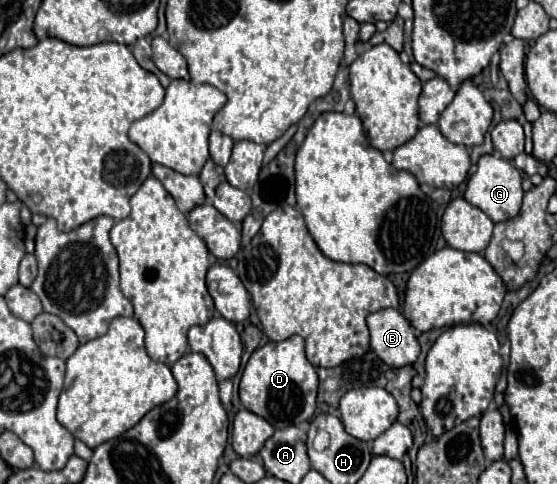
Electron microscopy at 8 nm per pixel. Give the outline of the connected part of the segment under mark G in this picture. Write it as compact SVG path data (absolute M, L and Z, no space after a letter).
M483 155L477 163L477 173L467 183L465 199L471 205L479 207L483 213L487 213L495 223L507 221L507 219L515 217L521 209L521 201L523 201L521 173L507 159L499 159L495 155Z

